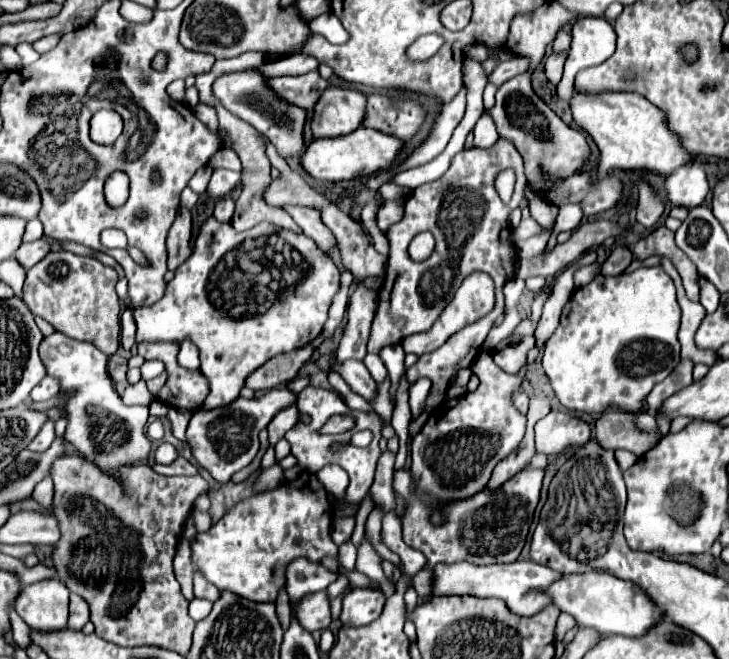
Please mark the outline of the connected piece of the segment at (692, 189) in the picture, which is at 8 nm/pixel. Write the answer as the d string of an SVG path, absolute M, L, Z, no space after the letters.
M684 167L664 181L664 193L672 205L686 209L698 207L710 193L708 177L702 167Z

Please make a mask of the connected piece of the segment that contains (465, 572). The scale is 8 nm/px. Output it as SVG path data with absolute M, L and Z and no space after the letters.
M514 561L508 565L472 565L472 563L452 563L438 565L434 571L434 593L438 595L474 595L474 597L496 597L502 599L514 615L530 617L542 609L554 605L546 589L562 579L562 573L542 567L534 561Z

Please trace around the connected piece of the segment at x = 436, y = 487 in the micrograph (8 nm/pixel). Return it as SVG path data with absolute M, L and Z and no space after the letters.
M480 353L478 359L470 365L472 373L480 377L480 385L476 391L466 393L456 399L448 399L442 405L438 405L422 431L412 439L412 475L418 479L422 493L426 495L428 503L444 503L448 499L464 499L472 497L474 493L486 489L494 467L506 459L512 451L516 451L522 443L522 437L526 433L526 417L514 407L512 395L514 391L522 391L522 381L524 377L520 375L508 375L502 371L488 353Z

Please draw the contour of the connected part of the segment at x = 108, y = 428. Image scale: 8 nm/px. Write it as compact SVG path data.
M56 331L40 343L40 359L46 365L48 375L62 383L62 389L76 393L70 395L64 405L64 413L68 417L66 439L82 451L88 461L100 465L104 471L116 473L118 467L132 465L152 453L152 445L146 437L148 407L126 407L122 403L106 373L108 357L98 351L96 345L88 341L74 341Z

